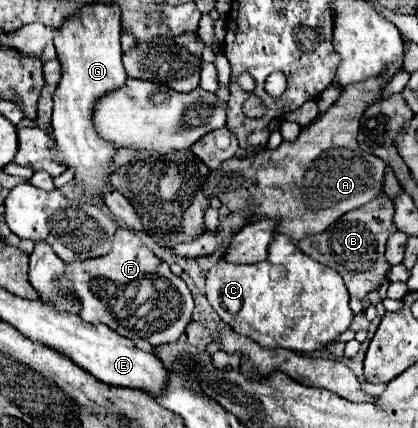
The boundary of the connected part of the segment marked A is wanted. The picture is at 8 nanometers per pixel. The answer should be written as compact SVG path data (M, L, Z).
M402 58L396 64L392 64L392 68L388 68L388 72L384 76L380 76L380 80L366 80L364 84L350 84L350 88L344 88L338 102L326 114L318 116L312 122L312 126L306 126L294 142L282 142L276 150L266 148L266 150L256 152L254 156L226 160L218 170L210 172L208 180L204 182L204 188L206 188L204 192L208 192L208 196L216 196L222 204L228 206L230 212L244 210L246 198L256 202L258 208L256 208L256 216L252 216L252 220L258 220L260 216L262 218L280 218L280 228L276 232L286 234L294 242L302 240L308 234L324 232L330 224L334 224L346 212L362 208L364 204L368 204L370 200L374 200L376 196L382 194L386 164L380 158L376 158L360 148L360 144L356 140L360 118L362 118L366 104L370 104L378 98L380 90L388 84L388 80L400 68L402 68Z

